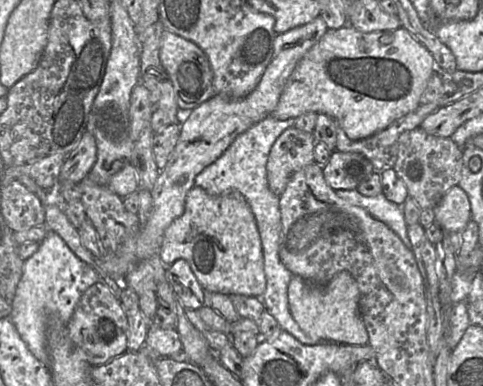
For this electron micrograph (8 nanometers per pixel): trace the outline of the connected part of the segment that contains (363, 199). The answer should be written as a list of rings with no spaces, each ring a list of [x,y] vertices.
[[[356,189],[335,190],[336,195],[351,205],[366,210],[374,218],[386,224],[394,231],[407,248],[412,250],[412,245],[407,232],[408,225],[400,205],[389,201],[382,193],[376,196],[364,196]]]

